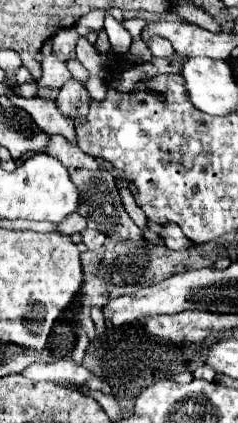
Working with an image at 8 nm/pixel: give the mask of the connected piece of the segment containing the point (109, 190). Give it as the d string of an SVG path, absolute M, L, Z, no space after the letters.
M69 169L71 181L79 187L79 195L81 195L81 203L79 203L79 215L83 215L87 219L87 225L91 229L97 229L109 237L115 239L143 239L141 229L133 223L133 219L127 215L127 211L123 209L115 179L111 173L107 171L89 171L89 169Z

